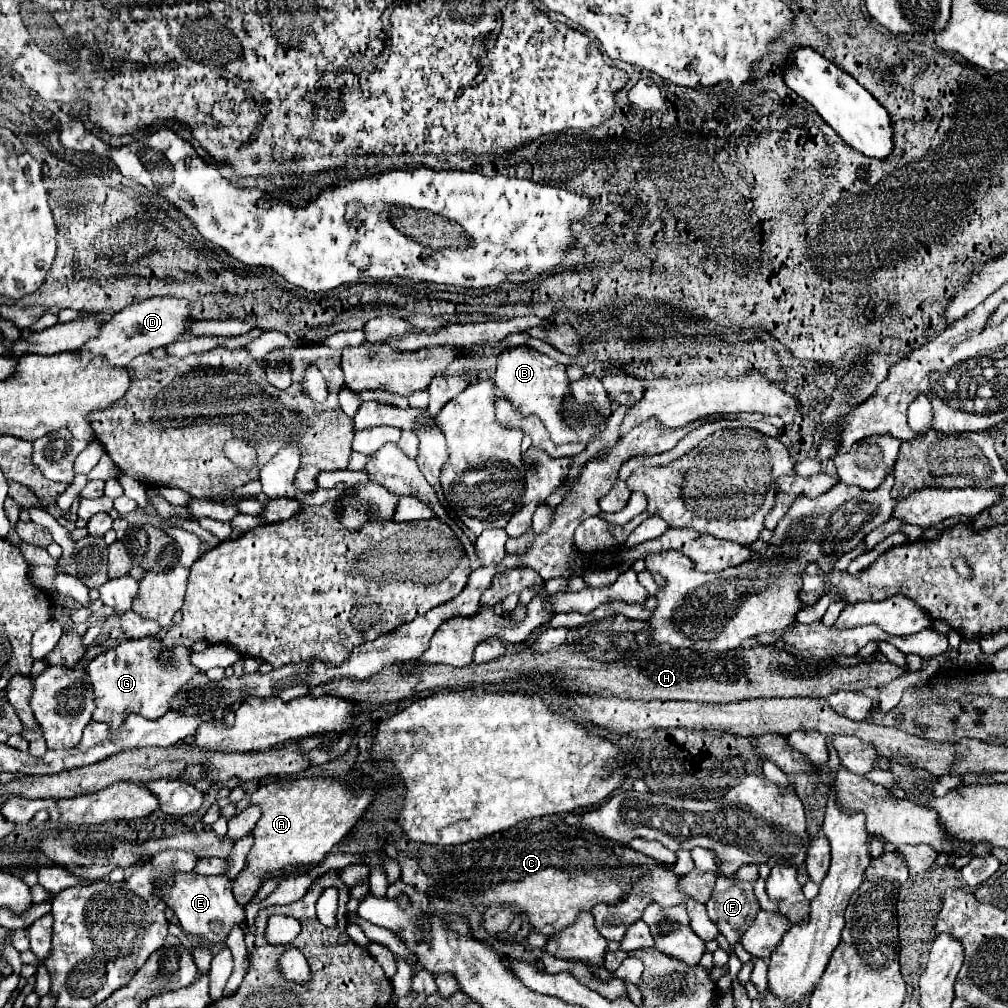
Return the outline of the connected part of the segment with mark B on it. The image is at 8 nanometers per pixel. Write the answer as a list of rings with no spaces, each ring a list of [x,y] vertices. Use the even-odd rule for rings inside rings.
[[[511,346],[501,350],[501,354],[497,356],[495,384],[501,390],[501,394],[521,410],[523,416],[529,414],[539,416],[545,422],[549,438],[555,444],[577,442],[577,434],[563,424],[563,414],[561,414],[563,398],[569,394],[569,378],[565,374],[563,364],[553,362],[547,354],[541,354],[531,346]]]

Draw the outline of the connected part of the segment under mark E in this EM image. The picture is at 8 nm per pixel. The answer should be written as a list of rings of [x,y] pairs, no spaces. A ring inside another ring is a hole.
[[[175,872],[171,884],[161,884],[157,880],[155,888],[165,900],[165,904],[177,914],[181,928],[197,936],[201,944],[213,946],[215,942],[223,942],[235,924],[245,920],[243,906],[233,898],[233,882],[227,876],[197,876],[197,872]]]

